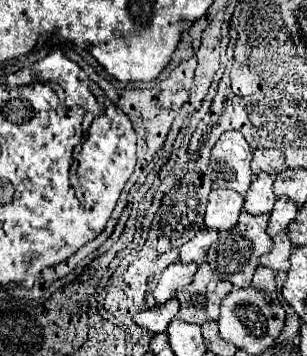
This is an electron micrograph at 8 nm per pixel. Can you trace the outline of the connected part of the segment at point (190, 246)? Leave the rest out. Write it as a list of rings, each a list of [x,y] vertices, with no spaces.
[[[202,229],[196,233],[188,243],[180,247],[180,261],[184,263],[198,263],[208,255],[210,245],[218,239],[218,231],[214,229]]]

